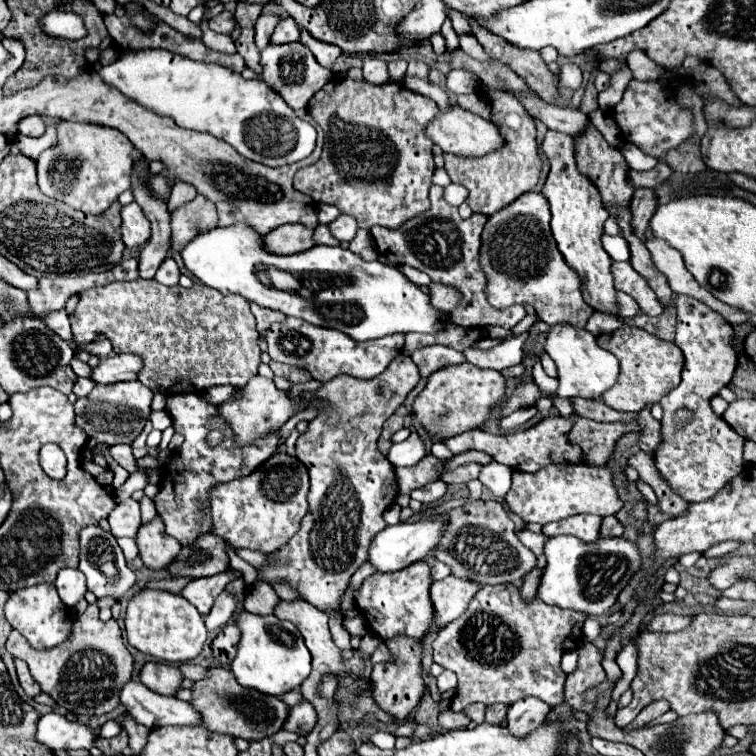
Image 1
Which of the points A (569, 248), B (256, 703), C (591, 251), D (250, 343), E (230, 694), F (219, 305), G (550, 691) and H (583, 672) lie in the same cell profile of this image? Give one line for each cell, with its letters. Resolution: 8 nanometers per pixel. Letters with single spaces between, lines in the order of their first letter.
A C
B E
D F
G
H

